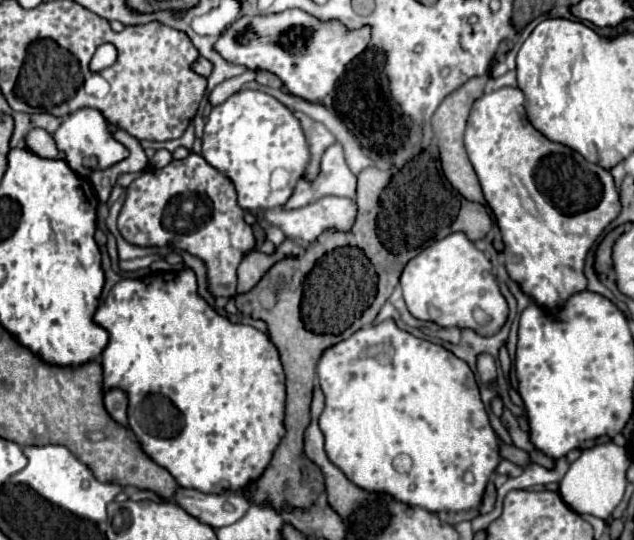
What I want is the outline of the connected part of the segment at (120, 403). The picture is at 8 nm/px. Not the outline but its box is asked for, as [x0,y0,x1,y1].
[105,389,127,425]

